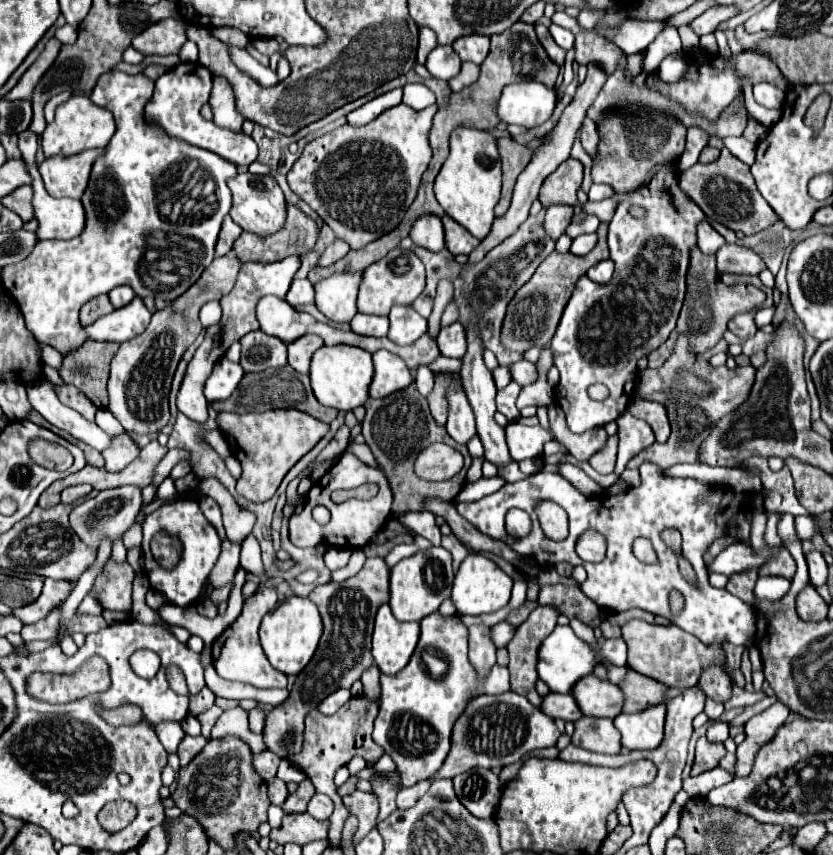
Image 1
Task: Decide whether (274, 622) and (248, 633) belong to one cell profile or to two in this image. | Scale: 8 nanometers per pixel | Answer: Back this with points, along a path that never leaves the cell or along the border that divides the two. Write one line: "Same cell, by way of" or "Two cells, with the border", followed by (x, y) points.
Two cells, with the border (279, 602), (276, 609), (273, 609), (263, 617), (259, 627), (261, 645), (264, 654), (266, 654), (267, 659), (270, 661), (271, 667)

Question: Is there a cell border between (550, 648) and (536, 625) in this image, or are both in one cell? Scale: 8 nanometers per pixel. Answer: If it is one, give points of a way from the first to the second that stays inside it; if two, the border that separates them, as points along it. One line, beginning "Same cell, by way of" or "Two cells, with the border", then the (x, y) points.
Two cells, with the border (539, 679), (536, 670), (538, 648), (542, 640), (547, 635), (550, 635), (557, 625)

